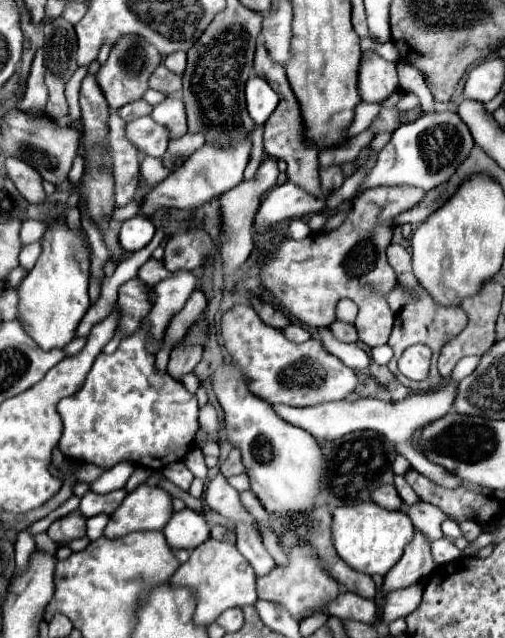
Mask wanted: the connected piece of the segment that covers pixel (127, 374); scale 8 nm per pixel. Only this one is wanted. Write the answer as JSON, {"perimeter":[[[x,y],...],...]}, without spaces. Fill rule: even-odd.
{"perimeter":[[[185,270],[161,280],[155,286],[159,294],[157,302],[151,314],[143,318],[137,334],[123,338],[113,354],[99,354],[81,390],[57,404],[63,420],[59,448],[67,458],[95,464],[103,470],[113,468],[117,462],[133,462],[161,470],[189,452],[197,432],[197,400],[179,380],[155,368],[155,356],[145,352],[145,342],[151,338],[159,342],[163,338],[167,324],[185,306],[195,286],[197,278]],[[169,290],[171,294],[165,296]]]}

